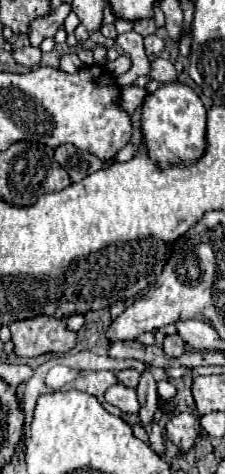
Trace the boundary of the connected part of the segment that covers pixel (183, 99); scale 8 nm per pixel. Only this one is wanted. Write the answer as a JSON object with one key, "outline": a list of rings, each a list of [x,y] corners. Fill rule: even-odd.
{"outline":[[[165,84],[157,92],[147,94],[143,102],[141,128],[147,142],[147,154],[159,166],[171,162],[191,164],[205,152],[205,108],[199,96],[183,84]]]}

